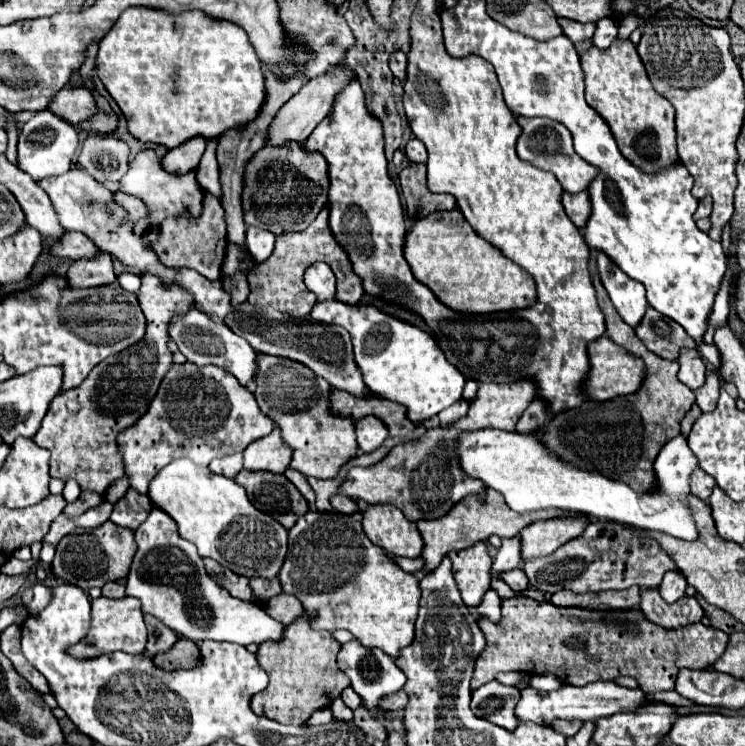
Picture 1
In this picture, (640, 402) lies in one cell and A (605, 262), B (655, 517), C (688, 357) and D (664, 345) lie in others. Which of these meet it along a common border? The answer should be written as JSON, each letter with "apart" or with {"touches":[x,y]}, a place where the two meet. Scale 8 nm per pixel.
{"A":{"touches":[608,295]},"B":{"touches":[587,470]},"C":{"touches":[681,380]},"D":{"touches":[651,350]}}

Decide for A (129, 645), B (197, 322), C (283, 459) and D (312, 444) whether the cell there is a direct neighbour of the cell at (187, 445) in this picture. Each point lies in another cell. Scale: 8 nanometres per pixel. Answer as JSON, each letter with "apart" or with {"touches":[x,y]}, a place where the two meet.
{"A":"apart","B":{"touches":[221,368]},"C":{"touches":[258,439]},"D":{"touches":[261,410]}}

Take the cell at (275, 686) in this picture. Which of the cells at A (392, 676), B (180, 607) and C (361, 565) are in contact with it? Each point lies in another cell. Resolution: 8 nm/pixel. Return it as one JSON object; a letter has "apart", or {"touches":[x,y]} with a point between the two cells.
{"A":{"touches":[339,668]},"B":{"touches":[273,640]},"C":{"touches":[312,627]}}

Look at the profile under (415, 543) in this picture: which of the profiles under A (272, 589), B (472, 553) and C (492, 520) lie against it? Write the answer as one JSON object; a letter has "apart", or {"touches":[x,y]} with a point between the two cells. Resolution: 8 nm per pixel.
{"A":"apart","B":"apart","C":{"touches":[422,539]}}

